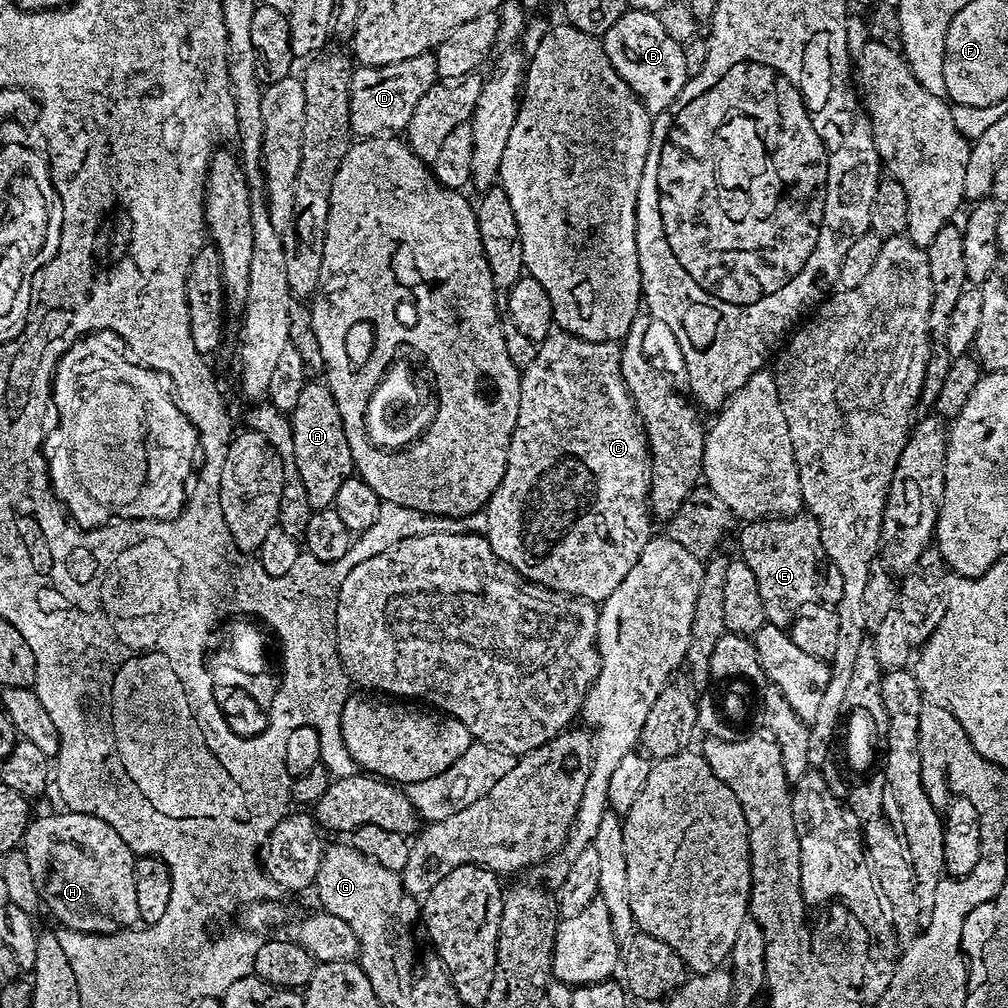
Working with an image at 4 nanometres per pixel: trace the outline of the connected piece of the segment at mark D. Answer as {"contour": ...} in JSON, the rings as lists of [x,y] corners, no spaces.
{"contour":[[[431,51],[418,54],[414,58],[406,58],[402,62],[394,62],[390,66],[357,67],[353,71],[350,82],[350,126],[353,137],[384,138],[389,134],[403,133],[408,127],[414,110],[418,110],[418,101],[422,99],[422,94],[426,94],[426,90],[430,90],[430,86],[437,83],[436,58]]]}

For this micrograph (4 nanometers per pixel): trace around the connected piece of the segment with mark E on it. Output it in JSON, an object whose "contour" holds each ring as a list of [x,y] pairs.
{"contour":[[[797,514],[750,520],[743,527],[738,556],[746,562],[746,566],[750,566],[758,582],[765,621],[777,630],[791,629],[800,613],[818,596],[818,585],[822,579],[820,560],[824,551],[818,522],[811,514]]]}

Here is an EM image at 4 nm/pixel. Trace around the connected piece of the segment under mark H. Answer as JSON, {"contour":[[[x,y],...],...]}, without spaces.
{"contour":[[[69,811],[47,815],[40,816],[37,820],[35,817],[29,823],[22,841],[27,865],[30,866],[31,877],[34,878],[43,907],[49,908],[60,926],[70,931],[106,936],[131,929],[140,918],[138,897],[134,891],[137,857],[132,849],[126,846],[126,842],[122,842],[119,833],[109,824],[102,822],[102,818]]]}

